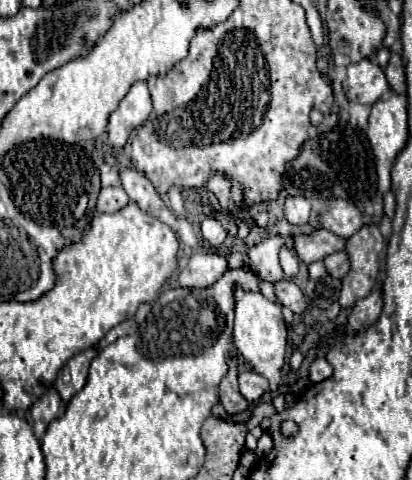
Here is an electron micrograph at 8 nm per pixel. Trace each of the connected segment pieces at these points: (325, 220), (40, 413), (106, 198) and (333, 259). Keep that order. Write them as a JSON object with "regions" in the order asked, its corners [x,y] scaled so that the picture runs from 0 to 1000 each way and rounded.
{"regions":[[[[806,415],[801,435],[772,448],[777,469],[835,498],[845,498],[854,485],[864,485],[879,473],[879,444],[835,415]]],[[[136,810],[112,815],[73,852],[78,865],[78,894],[87,902],[87,910],[102,919],[117,885],[136,873],[155,865],[155,840],[146,831],[146,823],[136,819]]],[[[248,390],[238,423],[233,423],[233,440],[277,444],[277,440],[296,435],[301,427],[311,427],[311,406],[301,402],[296,390]]],[[[835,523],[806,527],[806,531],[796,531],[786,540],[786,552],[791,552],[791,560],[796,560],[796,569],[806,577],[835,581],[845,573],[845,560],[850,560],[850,552],[845,552],[845,527],[835,527]]]]}

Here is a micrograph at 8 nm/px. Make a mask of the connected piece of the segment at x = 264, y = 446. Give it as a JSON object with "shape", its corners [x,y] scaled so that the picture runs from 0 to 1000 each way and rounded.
{"shape":[[[641,900],[638,906],[626,915],[619,948],[626,954],[636,954],[646,950],[660,935],[663,935],[660,913],[648,900]]]}

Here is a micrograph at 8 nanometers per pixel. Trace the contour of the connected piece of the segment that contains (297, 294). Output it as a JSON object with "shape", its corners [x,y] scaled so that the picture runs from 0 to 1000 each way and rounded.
{"shape":[[[684,581],[684,585],[665,590],[665,598],[670,598],[670,615],[680,619],[689,640],[709,644],[714,652],[738,652],[743,648],[748,627],[738,627],[738,610],[718,590]]]}

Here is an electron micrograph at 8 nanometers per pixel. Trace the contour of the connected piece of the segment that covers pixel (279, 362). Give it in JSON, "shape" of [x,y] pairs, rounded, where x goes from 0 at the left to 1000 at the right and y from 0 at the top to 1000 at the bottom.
{"shape":[[[573,602],[573,681],[568,681],[568,715],[587,744],[612,760],[621,777],[646,785],[653,817],[670,817],[689,790],[689,756],[694,756],[694,673],[684,648],[670,631],[650,627],[636,610],[592,610]]]}

